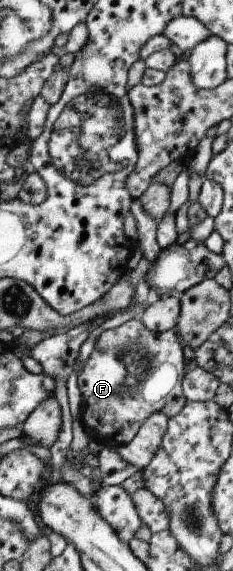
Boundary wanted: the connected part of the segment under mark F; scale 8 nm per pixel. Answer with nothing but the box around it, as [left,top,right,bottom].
[76,317,187,448]

